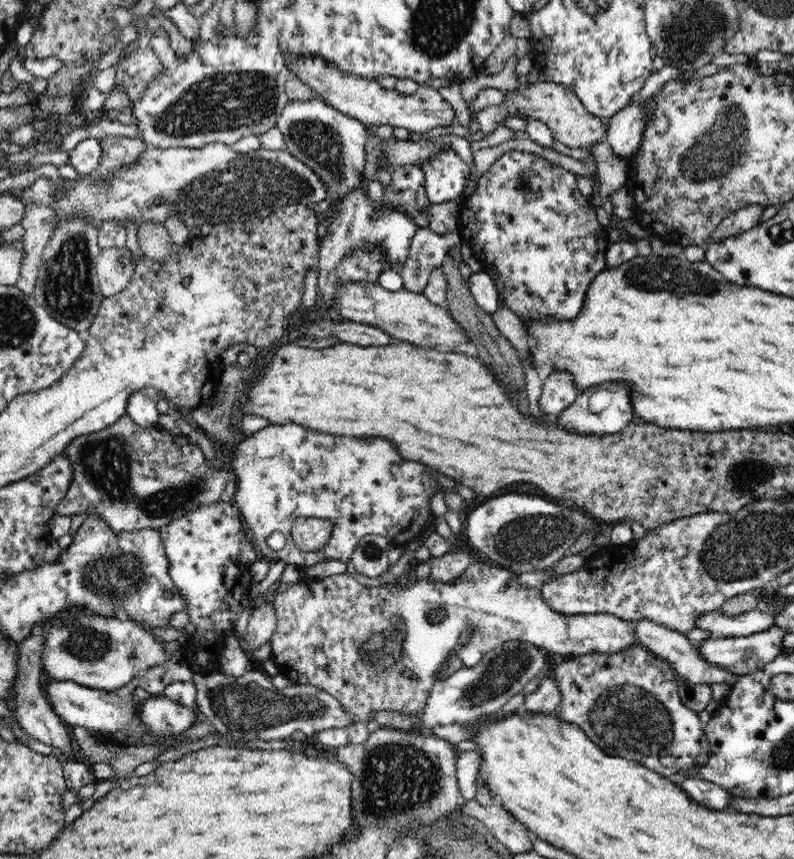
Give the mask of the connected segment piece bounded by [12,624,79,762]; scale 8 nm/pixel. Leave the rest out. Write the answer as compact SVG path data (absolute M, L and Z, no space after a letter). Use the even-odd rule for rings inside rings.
M40 624L33 628L30 638L22 639L18 644L18 668L22 668L22 672L16 680L18 684L17 695L14 696L14 708L12 710L14 710L16 721L24 733L32 739L52 747L60 756L64 757L64 760L74 761L78 756L79 748L73 742L73 737L70 737L70 731L68 731L66 724L52 711L52 707L45 700L41 690L40 652L42 652L42 644L44 644L44 636L42 636L42 625Z

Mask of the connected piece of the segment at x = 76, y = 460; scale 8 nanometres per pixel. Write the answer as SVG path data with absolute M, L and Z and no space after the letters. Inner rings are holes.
M127 414L101 431L80 435L62 454L72 461L74 482L64 500L58 504L55 514L70 517L74 514L97 512L113 532L162 528L165 524L188 514L192 509L218 502L220 496L225 494L226 482L233 476L230 470L210 471L202 450L188 438L175 436L159 426L140 426Z

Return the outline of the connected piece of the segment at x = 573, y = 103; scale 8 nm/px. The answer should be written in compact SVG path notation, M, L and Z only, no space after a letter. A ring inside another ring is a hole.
M538 80L526 87L520 86L515 90L505 92L502 105L507 106L507 111L511 116L518 118L525 116L525 118L543 122L553 132L558 142L562 142L570 148L594 147L602 139L606 139L607 119L598 118L593 113L588 112L573 90L564 84Z

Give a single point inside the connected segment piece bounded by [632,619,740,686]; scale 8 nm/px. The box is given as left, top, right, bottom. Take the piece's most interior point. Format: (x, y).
(684, 657)

